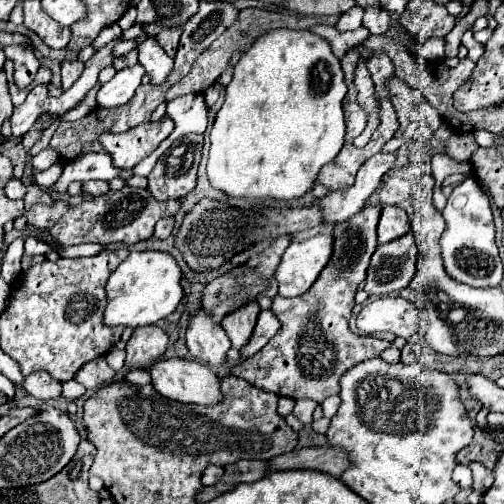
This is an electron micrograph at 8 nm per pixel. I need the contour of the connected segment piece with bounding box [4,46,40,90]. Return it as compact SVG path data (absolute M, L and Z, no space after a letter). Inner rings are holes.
M8 46L8 50L4 50L4 54L8 60L14 62L14 74L18 78L24 78L24 84L16 84L16 86L20 90L26 88L36 76L36 72L40 68L40 60L34 56L32 48L24 48L24 46Z

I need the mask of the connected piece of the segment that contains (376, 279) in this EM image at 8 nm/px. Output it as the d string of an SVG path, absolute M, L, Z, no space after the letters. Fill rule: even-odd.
M414 234L378 246L368 266L364 290L372 296L384 296L406 288L410 278L414 278L416 256L418 248L414 246Z

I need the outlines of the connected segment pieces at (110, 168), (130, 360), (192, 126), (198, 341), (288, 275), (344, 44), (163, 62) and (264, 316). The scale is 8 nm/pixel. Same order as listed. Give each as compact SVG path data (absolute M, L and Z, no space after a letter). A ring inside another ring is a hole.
M90 152L82 154L80 158L74 158L64 168L60 180L54 184L54 190L66 192L68 184L74 182L86 182L86 180L112 180L120 174L120 170L114 170L114 164L110 162L110 156L104 152Z
M146 326L146 330L134 330L134 336L126 346L128 370L150 370L168 348L168 336L158 326Z
M190 94L182 98L174 98L166 102L166 116L174 120L173 132L159 145L148 158L144 158L132 172L138 176L146 176L154 168L158 158L169 151L173 143L181 139L184 134L204 134L208 124L208 108L204 106L202 94Z
M200 306L188 320L186 346L196 360L208 362L210 368L218 368L226 362L226 350L230 348L230 340L226 338L222 326L214 322L212 314Z
M314 236L302 242L292 240L284 252L274 278L278 282L278 296L290 298L306 292L326 266L332 250L332 236Z
M320 24L320 26L314 26L310 30L314 34L318 34L318 36L322 36L322 38L326 38L338 58L342 58L348 48L352 48L356 44L362 44L370 36L368 28L358 28L354 32L340 32L340 30L336 30L336 26L324 26L324 24Z
M148 36L140 46L140 62L146 68L146 74L150 78L150 84L160 84L166 80L166 76L174 68L174 60L154 42L154 36Z
M270 310L260 312L258 322L256 322L256 326L254 326L254 332L252 332L250 340L240 348L240 358L246 360L246 358L254 356L258 350L262 350L262 348L268 344L268 340L270 340L278 330L280 330L278 318L274 318L274 314L272 314Z

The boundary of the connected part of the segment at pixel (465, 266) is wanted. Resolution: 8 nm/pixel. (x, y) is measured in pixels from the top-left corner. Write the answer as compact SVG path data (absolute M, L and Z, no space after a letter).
M466 176L462 184L454 188L444 208L446 230L442 234L442 258L446 272L464 284L470 286L498 286L502 280L502 260L498 256L498 246L494 240L494 220L490 198L482 190L482 186Z

